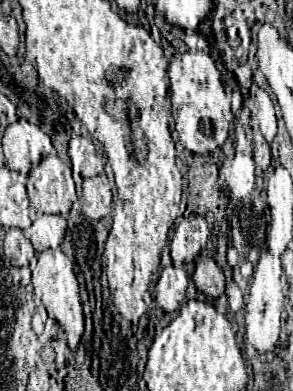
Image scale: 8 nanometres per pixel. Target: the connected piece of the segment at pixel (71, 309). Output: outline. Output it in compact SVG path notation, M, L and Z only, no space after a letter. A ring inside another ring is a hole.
M47 249L39 255L37 265L33 269L33 287L35 287L35 297L41 299L43 307L47 309L47 315L59 323L59 327L67 335L67 345L71 351L77 351L79 341L83 337L85 329L85 317L81 309L81 299L79 299L79 283L75 277L74 262L61 251L61 249Z

